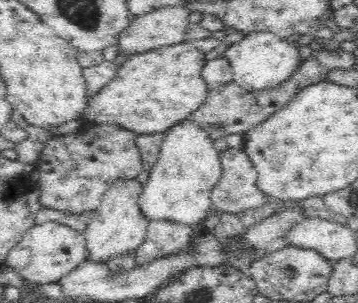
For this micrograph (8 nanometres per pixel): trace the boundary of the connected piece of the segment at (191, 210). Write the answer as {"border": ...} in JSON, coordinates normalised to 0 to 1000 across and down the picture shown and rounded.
{"border":[[[534,389],[503,399],[458,439],[441,531],[416,564],[385,660],[388,686],[416,733],[450,723],[534,746],[592,706],[592,624],[620,578],[617,505],[598,488],[595,469]]]}

